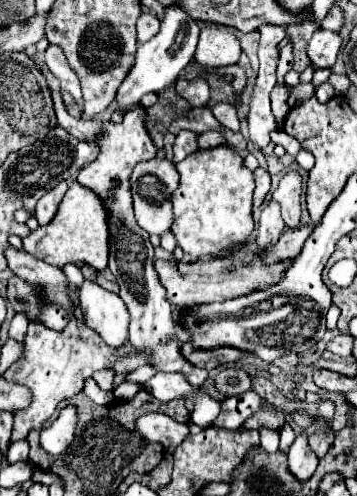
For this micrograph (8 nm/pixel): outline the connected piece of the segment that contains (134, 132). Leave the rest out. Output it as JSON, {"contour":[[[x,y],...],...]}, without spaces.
{"contour":[[[36,52],[31,56],[40,71],[49,81],[49,89],[53,93],[55,101],[55,113],[59,125],[69,131],[73,137],[81,141],[93,141],[99,147],[99,155],[95,161],[85,165],[79,171],[77,181],[89,189],[93,189],[101,199],[107,203],[107,209],[111,213],[111,253],[109,253],[109,269],[117,279],[119,285],[119,297],[125,301],[129,313],[131,313],[131,325],[129,325],[129,341],[131,345],[151,355],[151,363],[157,367],[157,371],[179,371],[183,373],[191,385],[201,387],[209,379],[209,371],[191,365],[189,361],[183,361],[183,353],[179,353],[179,343],[175,339],[175,323],[171,317],[171,305],[165,301],[165,289],[159,283],[159,277],[153,269],[153,245],[149,241],[149,235],[139,229],[135,215],[133,215],[133,203],[131,203],[131,173],[133,167],[139,161],[153,159],[157,155],[157,145],[153,143],[147,123],[145,123],[145,107],[137,105],[131,109],[123,123],[111,123],[111,121],[89,121],[89,119],[75,119],[65,111],[65,105],[61,101],[61,87],[59,81],[49,73],[44,61],[44,52]]]}

